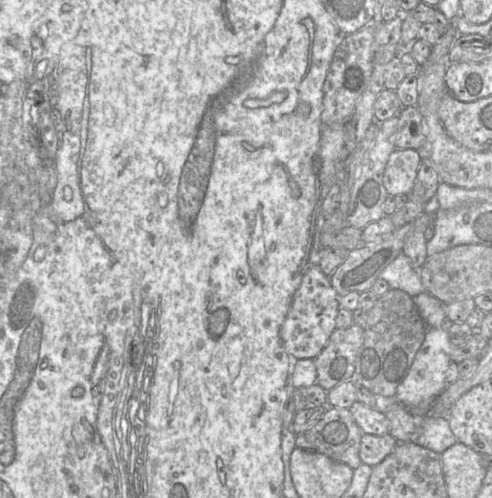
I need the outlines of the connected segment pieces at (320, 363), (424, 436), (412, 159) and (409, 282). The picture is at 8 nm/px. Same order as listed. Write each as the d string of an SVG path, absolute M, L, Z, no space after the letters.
M356 324L333 331L325 347L313 359L317 371L316 384L329 391L352 377L363 334L363 327Z
M423 417L418 419L418 438L415 443L442 454L458 442L450 429L447 417Z
M395 149L389 156L384 174L383 185L389 196L411 192L421 156L416 149Z
M400 253L379 275L391 289L402 290L411 297L425 291L419 270L416 270L410 260Z

